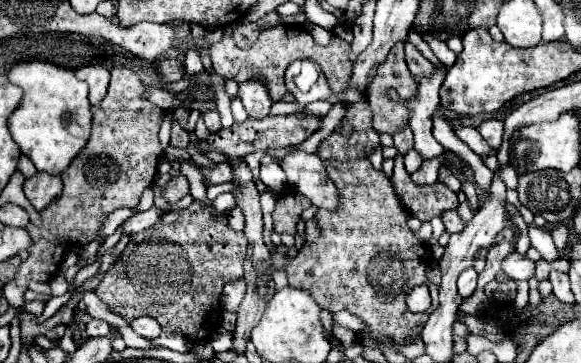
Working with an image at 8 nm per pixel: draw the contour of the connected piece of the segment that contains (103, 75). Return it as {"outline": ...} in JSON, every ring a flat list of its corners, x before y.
{"outline":[[83,66,75,70,75,76,79,80,85,80,89,84,89,102,97,104,107,94,109,86,109,70,104,66]]}

